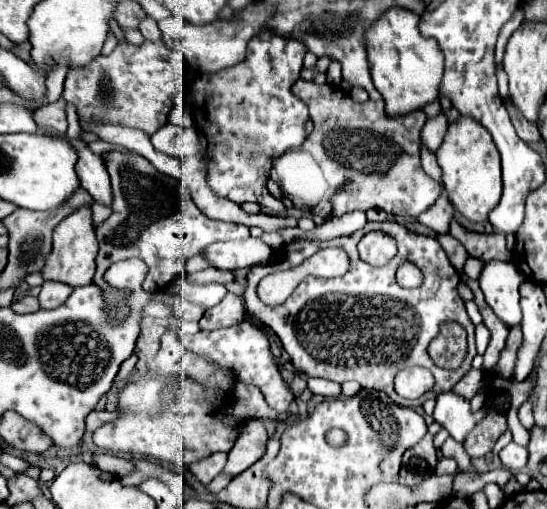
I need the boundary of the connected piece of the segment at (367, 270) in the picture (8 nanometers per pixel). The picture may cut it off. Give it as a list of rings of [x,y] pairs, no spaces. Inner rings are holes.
[[[383,221],[383,223],[367,223],[363,229],[355,231],[353,235],[347,235],[347,237],[337,237],[337,239],[331,239],[331,241],[303,239],[303,241],[289,243],[285,249],[287,249],[287,255],[281,261],[267,263],[267,265],[255,265],[249,271],[243,301],[247,301],[247,311],[253,317],[257,317],[265,325],[269,325],[279,335],[281,343],[285,345],[285,351],[289,353],[291,363],[297,371],[303,371],[307,377],[323,377],[323,379],[331,379],[331,381],[337,381],[337,383],[353,379],[353,381],[359,381],[365,389],[385,391],[397,405],[419,407],[425,399],[431,399],[431,397],[437,397],[445,391],[451,391],[453,385],[471,369],[471,361],[475,357],[475,333],[473,333],[473,323],[467,317],[463,299],[457,293],[457,283],[461,279],[459,279],[455,267],[449,263],[445,251],[441,249],[441,245],[433,237],[411,233],[399,223]],[[373,227],[377,231],[383,231],[387,235],[391,235],[397,241],[397,255],[383,267],[373,267],[373,265],[361,261],[361,257],[357,253],[359,239],[365,233],[373,231]],[[321,247],[339,247],[349,255],[351,267],[345,273],[345,277],[335,277],[335,279],[307,277],[305,281],[301,281],[297,285],[293,295],[283,305],[269,307],[269,305],[261,303],[255,289],[257,289],[257,283],[265,275],[275,273],[277,269],[289,269],[293,265],[301,265],[307,257],[317,253]],[[405,259],[415,261],[415,265],[425,275],[423,285],[417,287],[417,289],[403,289],[395,283],[395,269]],[[359,301],[363,301],[365,305],[361,305]],[[393,303],[395,303],[395,307],[393,307]],[[403,305],[407,309],[413,309],[413,313],[419,317],[419,325],[413,327],[413,323],[409,323],[411,321],[411,311],[397,309],[397,307],[403,307]],[[391,315],[395,315],[393,317],[395,323],[393,323],[393,331],[387,333],[387,331],[383,331],[383,329],[387,329],[387,325],[383,327],[379,323],[383,319],[391,321]],[[447,321],[459,323],[467,331],[467,341],[469,341],[467,359],[455,371],[447,371],[447,369],[437,367],[427,353],[429,341],[437,335],[439,325],[447,323]],[[411,365],[431,369],[431,373],[437,381],[435,387],[429,393],[425,393],[423,397],[419,397],[415,401],[399,397],[393,389],[395,375],[403,367],[411,367]]]

